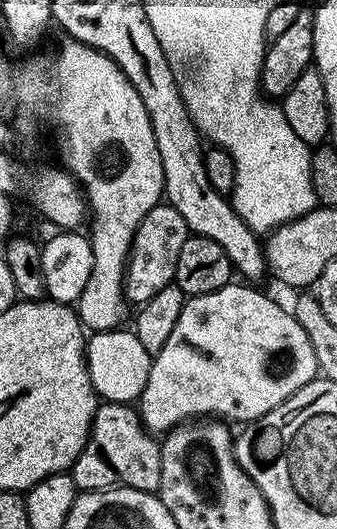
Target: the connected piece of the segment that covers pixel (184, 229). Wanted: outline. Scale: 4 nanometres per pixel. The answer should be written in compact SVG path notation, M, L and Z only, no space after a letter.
M161 202L152 207L139 224L129 253L128 270L124 277L125 297L134 304L149 301L154 294L173 283L177 260L183 243L190 235L186 220L171 204Z

